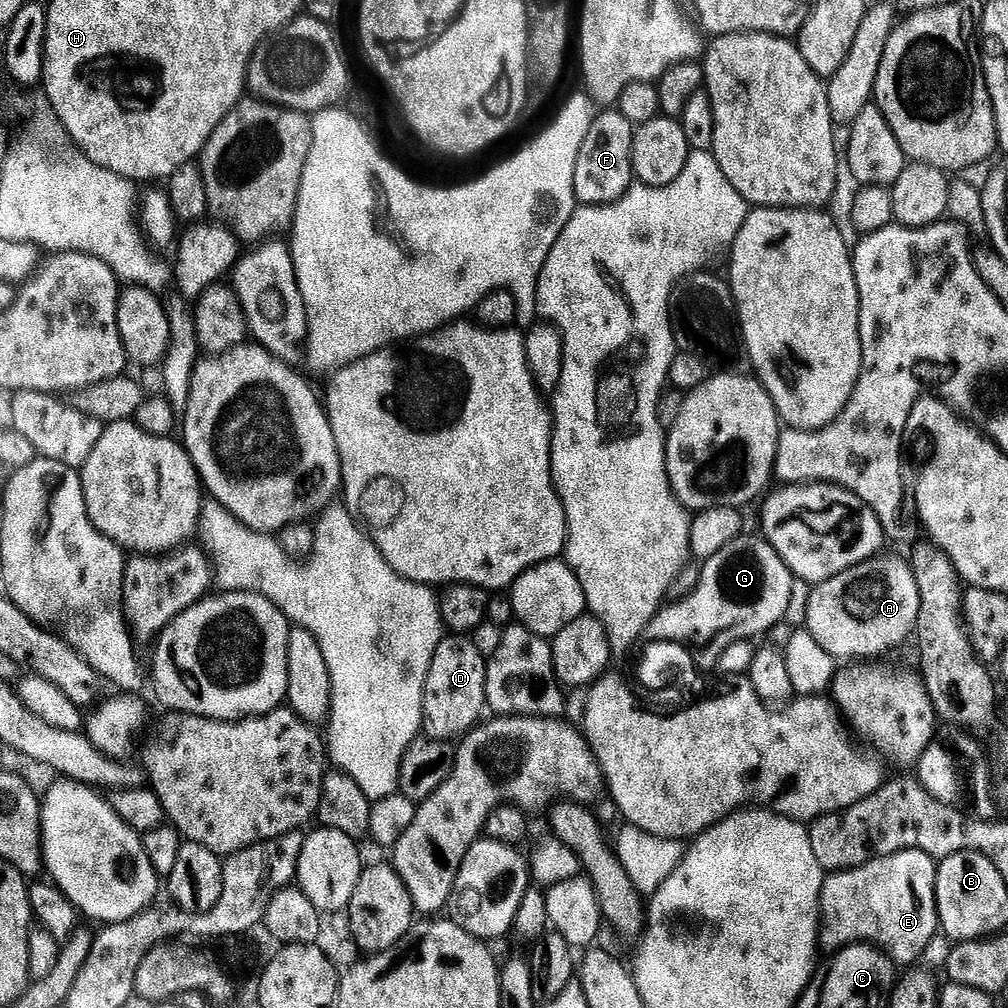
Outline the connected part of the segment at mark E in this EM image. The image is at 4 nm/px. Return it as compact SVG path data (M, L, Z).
M906 850L898 854L880 856L857 868L831 873L824 881L820 899L822 927L819 939L831 950L850 944L875 944L888 953L897 965L923 961L926 946L941 931L940 915L936 909L936 870L938 864L922 850Z

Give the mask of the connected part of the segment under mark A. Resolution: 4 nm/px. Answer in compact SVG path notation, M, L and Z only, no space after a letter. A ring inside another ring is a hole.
M873 558L868 561L867 564L859 564L854 566L850 570L846 570L842 574L838 574L834 578L830 578L826 582L815 585L811 589L812 592L808 596L808 605L804 608L804 620L806 629L810 634L814 636L814 641L818 642L818 645L822 646L823 650L829 652L829 654L837 661L843 662L843 660L856 660L852 662L864 662L867 656L880 656L883 652L888 652L891 648L896 648L899 644L904 644L916 631L916 623L918 622L918 606L920 605L920 599L918 598L918 582L914 582L914 574L911 567L907 563L904 564L900 560L884 560L885 558Z

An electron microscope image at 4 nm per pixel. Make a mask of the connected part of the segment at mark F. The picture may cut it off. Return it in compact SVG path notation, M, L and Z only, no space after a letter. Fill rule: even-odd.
M619 110L597 111L594 122L590 126L590 134L586 134L586 142L582 142L582 150L578 150L578 162L574 162L574 194L581 205L613 204L622 198L634 183L632 171L632 134L634 126L630 118L626 118Z

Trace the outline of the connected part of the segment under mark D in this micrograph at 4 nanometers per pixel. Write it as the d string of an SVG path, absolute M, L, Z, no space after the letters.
M448 634L430 662L424 691L423 731L431 739L459 741L481 723L480 715L486 712L486 670L488 661L478 654L471 638L464 634Z

